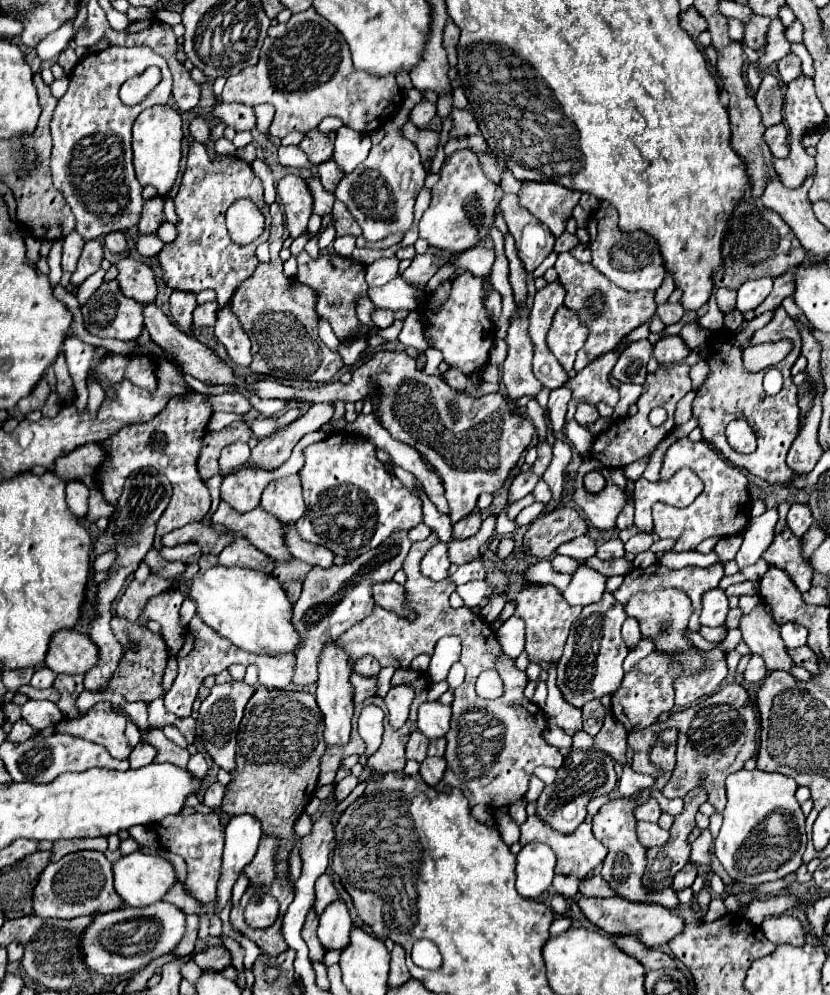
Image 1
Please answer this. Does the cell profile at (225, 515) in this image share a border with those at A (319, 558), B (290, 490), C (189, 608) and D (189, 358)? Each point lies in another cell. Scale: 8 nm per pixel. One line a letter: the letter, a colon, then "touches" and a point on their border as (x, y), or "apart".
A: touches (286, 543)
B: touches (271, 514)
C: apart
D: apart

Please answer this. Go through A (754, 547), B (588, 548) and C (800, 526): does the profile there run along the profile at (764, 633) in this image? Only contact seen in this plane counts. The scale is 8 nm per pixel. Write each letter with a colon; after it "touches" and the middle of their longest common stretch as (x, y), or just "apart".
A: apart
B: apart
C: apart

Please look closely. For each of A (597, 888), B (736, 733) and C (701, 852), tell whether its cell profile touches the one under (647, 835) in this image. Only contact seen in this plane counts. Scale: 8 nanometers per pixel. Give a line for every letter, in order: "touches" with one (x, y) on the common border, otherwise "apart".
A: apart
B: apart
C: apart

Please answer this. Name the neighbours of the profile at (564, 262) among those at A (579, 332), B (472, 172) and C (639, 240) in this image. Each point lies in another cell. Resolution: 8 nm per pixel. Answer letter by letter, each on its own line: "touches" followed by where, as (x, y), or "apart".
A: touches (580, 322)
B: apart
C: touches (618, 285)

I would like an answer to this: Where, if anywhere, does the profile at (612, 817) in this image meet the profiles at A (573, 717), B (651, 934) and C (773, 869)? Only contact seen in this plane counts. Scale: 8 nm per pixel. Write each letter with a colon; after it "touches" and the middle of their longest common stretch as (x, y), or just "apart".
A: apart
B: touches (646, 901)
C: apart

